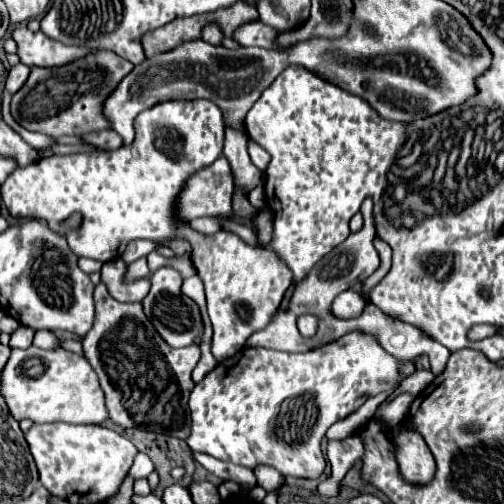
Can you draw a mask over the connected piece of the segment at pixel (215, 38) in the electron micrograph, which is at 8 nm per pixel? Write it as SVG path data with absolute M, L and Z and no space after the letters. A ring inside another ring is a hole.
M205 26L203 28L203 40L209 42L209 44L221 44L224 36L221 30L217 26Z

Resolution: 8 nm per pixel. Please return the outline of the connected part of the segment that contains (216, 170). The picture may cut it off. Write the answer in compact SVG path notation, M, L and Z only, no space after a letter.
M219 156L211 166L201 168L197 174L187 178L189 182L177 196L175 214L179 220L191 222L199 216L227 216L233 214L233 176L225 156Z

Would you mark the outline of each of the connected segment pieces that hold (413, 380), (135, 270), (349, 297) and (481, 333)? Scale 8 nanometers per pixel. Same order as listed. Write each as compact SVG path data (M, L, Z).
M415 370L413 374L409 374L401 382L401 386L399 386L397 392L409 392L409 394L417 396L417 394L421 394L433 382L433 378L435 378L435 374L431 370Z
M139 258L131 264L127 264L127 272L125 272L125 282L135 282L141 278L147 278L151 274L151 270L147 268L147 260Z
M347 290L347 292L339 294L339 296L333 300L333 304L331 304L331 314L333 314L335 318L343 318L343 320L347 320L347 318L357 318L357 316L361 316L361 312L363 312L365 306L367 306L367 300L365 300L359 292Z
M475 325L468 332L468 338L472 341L482 340L497 333L499 327L491 325Z

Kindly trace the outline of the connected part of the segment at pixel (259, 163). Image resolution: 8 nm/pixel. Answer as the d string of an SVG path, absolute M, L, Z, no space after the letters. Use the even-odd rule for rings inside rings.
M249 136L248 140L248 153L251 162L259 169L261 172L265 172L267 164L271 160L271 156L267 151L265 151L261 146L257 145Z

